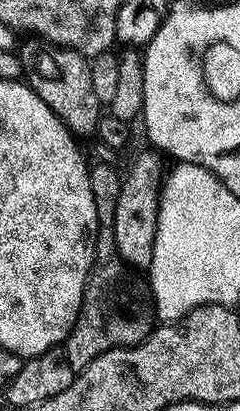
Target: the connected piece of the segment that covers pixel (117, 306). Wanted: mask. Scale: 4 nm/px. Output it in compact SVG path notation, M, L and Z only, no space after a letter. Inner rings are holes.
M105 162L99 163L98 166L90 165L89 168L91 196L95 196L97 213L97 254L93 258L93 266L89 269L89 279L83 292L79 316L72 332L63 343L65 359L75 372L87 368L87 364L103 356L103 352L121 350L125 346L138 346L153 333L159 322L148 281L142 275L140 278L137 275L140 273L134 272L129 263L121 259L115 244L113 221L122 177L120 169L117 171Z

